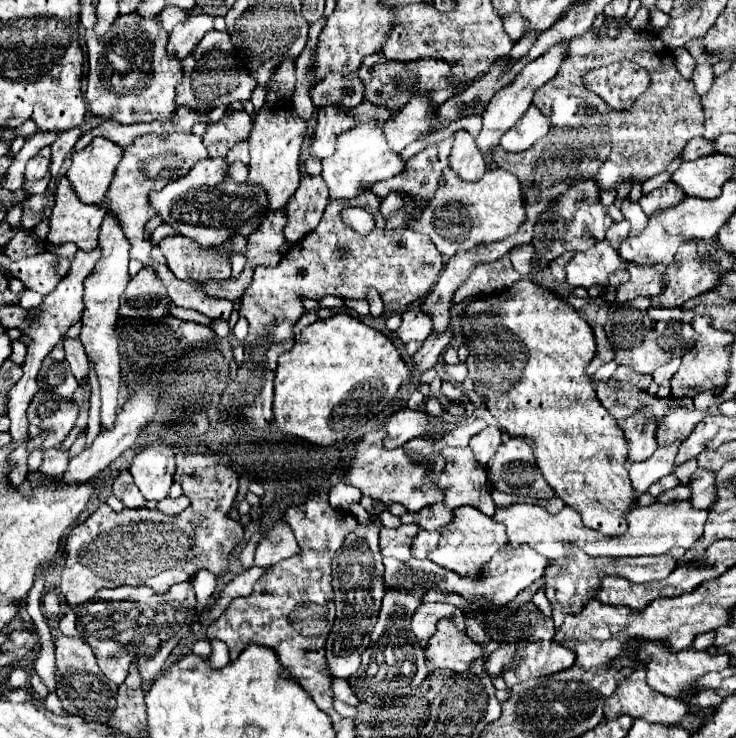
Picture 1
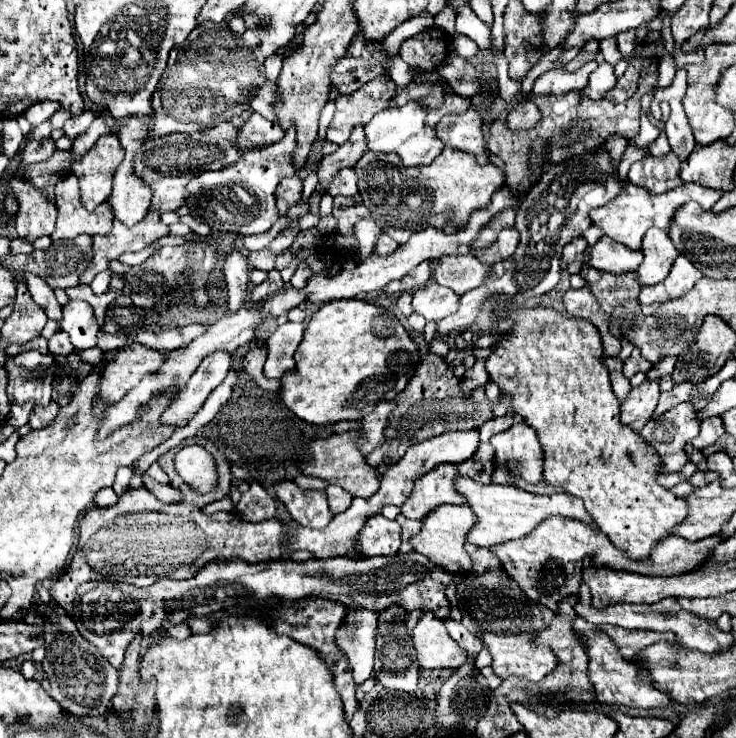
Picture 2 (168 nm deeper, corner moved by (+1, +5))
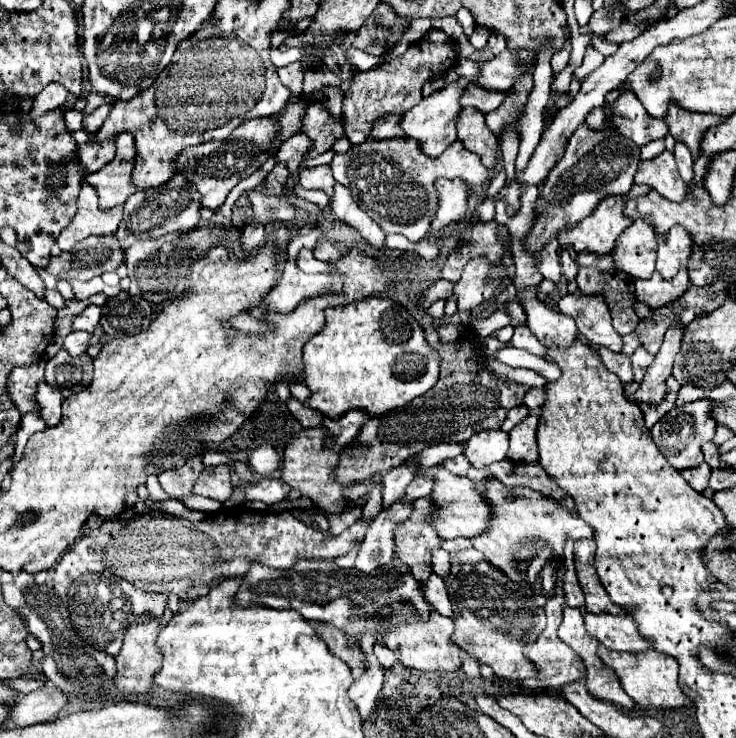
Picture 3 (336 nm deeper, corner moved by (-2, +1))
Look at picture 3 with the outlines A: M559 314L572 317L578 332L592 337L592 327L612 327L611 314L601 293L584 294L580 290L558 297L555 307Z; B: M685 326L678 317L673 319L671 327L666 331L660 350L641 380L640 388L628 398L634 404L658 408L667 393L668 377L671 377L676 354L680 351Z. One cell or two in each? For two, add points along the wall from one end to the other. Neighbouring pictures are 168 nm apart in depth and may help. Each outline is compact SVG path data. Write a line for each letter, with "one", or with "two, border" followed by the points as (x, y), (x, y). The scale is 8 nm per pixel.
A: one
B: one

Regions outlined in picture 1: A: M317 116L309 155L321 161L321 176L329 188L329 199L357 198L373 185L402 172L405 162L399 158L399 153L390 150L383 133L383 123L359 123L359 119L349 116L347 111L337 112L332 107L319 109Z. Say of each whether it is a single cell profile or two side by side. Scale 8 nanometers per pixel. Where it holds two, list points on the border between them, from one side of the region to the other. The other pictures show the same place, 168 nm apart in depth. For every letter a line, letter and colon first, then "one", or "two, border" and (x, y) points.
A: two, border (358, 123), (341, 133), (335, 139), (334, 151), (329, 156), (320, 160)

